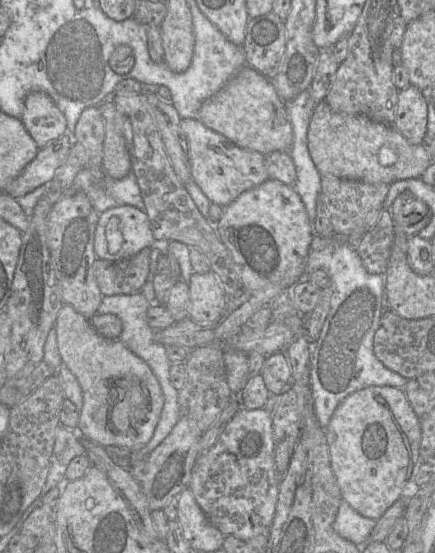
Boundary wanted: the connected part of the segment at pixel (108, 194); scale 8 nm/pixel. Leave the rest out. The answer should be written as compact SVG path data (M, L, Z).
M82 168L75 183L84 187L99 214L121 205L130 205L145 211L141 191L132 171L120 180L104 178L103 181L98 181L90 170Z

